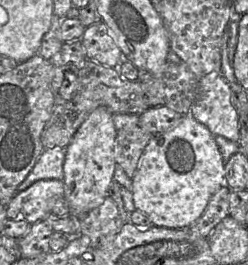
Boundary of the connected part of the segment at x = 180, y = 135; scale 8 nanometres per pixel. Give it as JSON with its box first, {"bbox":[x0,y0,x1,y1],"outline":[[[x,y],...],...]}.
{"bbox":[131,115,226,229],"outline":[[[191,115],[182,116],[175,127],[162,134],[154,135],[145,148],[132,178],[131,192],[135,208],[146,215],[155,227],[188,229],[203,215],[213,195],[221,187],[226,186],[224,166],[215,136]]]}

